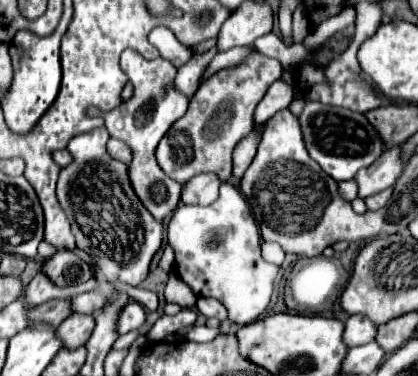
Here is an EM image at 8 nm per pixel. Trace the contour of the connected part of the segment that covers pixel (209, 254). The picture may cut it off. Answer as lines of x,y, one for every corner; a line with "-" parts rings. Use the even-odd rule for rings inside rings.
224,182
220,186
220,196
210,206
190,206
190,204
178,204
176,212
172,214
172,220
168,224
168,244
176,252
176,272
178,276
194,290
196,296
210,296
220,300
228,308
228,318
240,326
246,326
268,308
272,292
274,292
274,280
278,276
278,266
268,264
260,256
260,230
256,226
256,220
252,218
252,212
240,194
238,188

